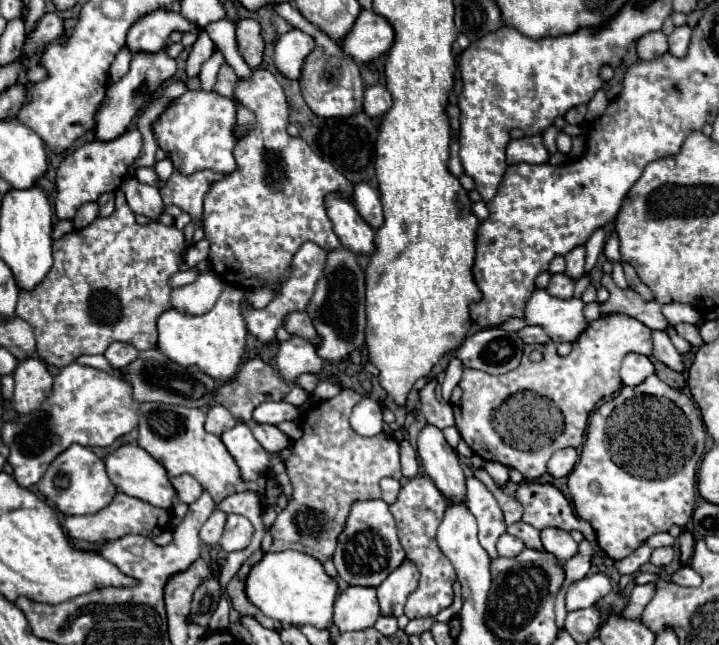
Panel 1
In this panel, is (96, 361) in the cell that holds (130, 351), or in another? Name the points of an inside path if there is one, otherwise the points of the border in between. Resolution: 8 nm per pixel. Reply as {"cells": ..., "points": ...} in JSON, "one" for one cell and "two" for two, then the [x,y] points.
{"cells":"two","points":[[104,355],[104,358],[106,358],[107,363],[110,363],[110,366],[112,368],[119,370]]}

